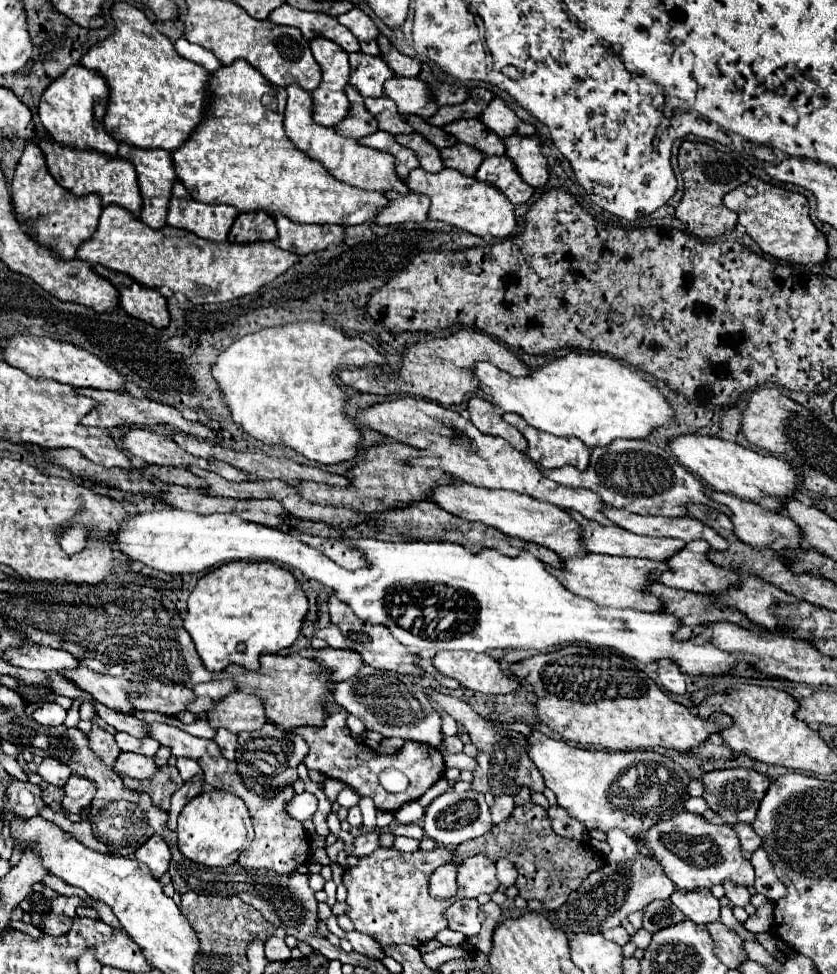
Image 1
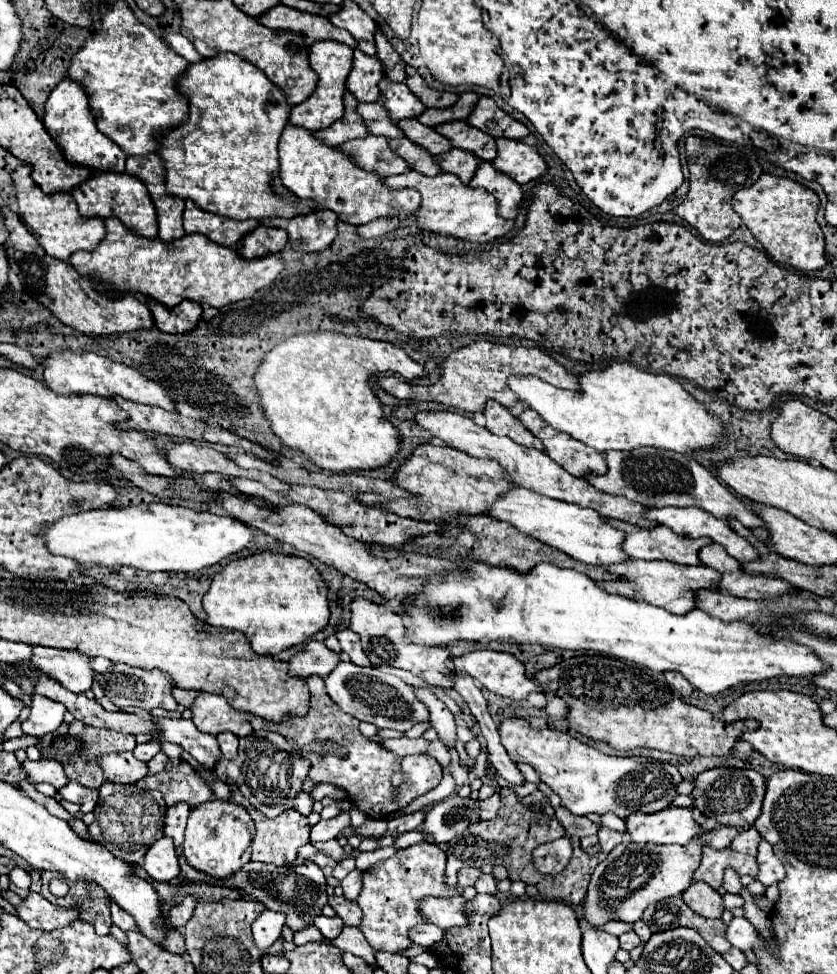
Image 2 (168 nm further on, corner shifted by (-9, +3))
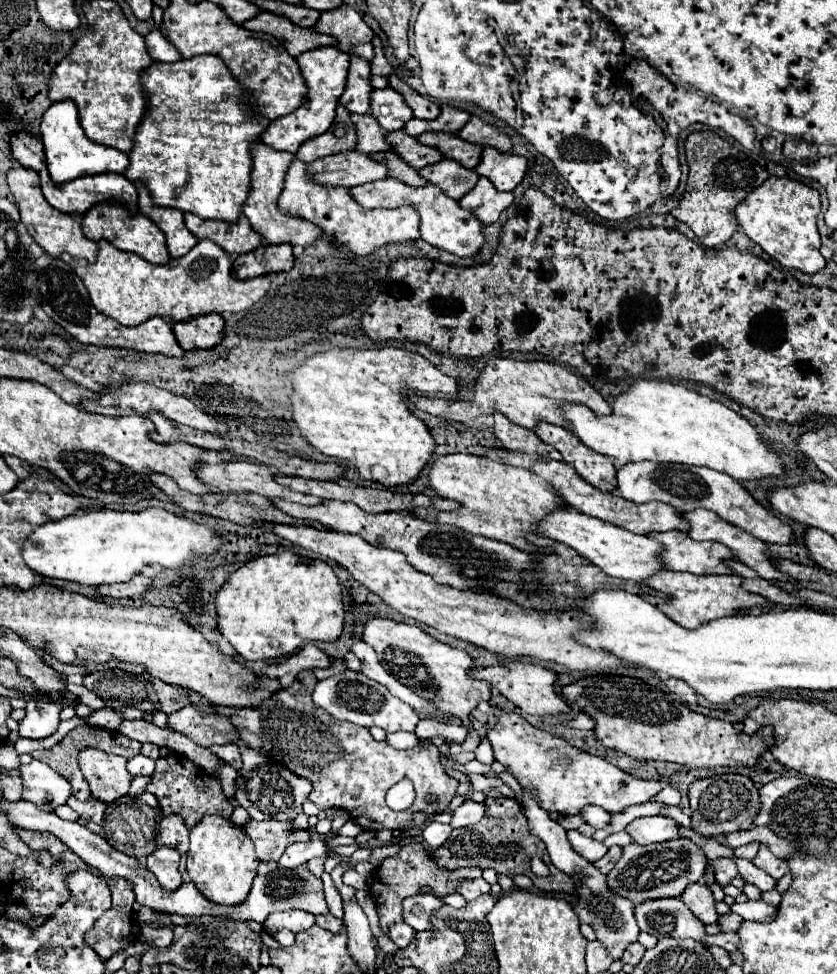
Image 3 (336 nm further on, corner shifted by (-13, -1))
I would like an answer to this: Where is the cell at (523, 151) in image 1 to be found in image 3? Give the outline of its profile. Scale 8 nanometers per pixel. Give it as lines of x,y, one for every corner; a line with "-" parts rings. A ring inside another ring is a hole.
486,147
476,173
488,177
496,189
514,191
528,173
528,161
522,155
502,153
498,149

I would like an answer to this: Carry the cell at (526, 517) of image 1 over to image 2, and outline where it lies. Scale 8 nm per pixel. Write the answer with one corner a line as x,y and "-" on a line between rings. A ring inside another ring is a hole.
516,487
510,489
504,497
500,497
494,507
490,509
490,515
500,521
512,523
520,533
538,537
542,543
556,547
564,551
566,555
574,557
576,561
588,563
588,565
612,565
612,563
624,563
630,557
624,553
624,531
614,529
606,517
596,513
594,509
582,509
572,503
562,503
544,495
538,495
530,489

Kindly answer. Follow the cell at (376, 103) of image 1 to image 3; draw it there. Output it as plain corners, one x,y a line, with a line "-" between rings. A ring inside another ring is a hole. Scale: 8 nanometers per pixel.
370,113
352,115
352,121
354,121
356,133
358,133
356,149
360,149
362,153
376,153
376,151
384,151
384,149
392,147
386,141
386,133
380,129
378,121

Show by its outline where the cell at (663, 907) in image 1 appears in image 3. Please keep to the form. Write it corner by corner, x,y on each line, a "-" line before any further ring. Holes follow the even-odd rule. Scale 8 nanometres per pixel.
680,897
656,899
638,905
636,921
640,931
646,931
656,939
692,937
702,943
706,937
706,925
696,915
692,915

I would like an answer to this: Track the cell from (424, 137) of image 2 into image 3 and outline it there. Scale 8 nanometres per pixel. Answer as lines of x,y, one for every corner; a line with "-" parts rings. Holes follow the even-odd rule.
404,129
386,133
386,135
388,135
388,143
394,145
396,153
400,153
400,157
404,157
404,161
408,161
408,165
412,165
414,169
422,169
426,165
432,165
444,159
438,149
430,145
422,145
416,137
410,137

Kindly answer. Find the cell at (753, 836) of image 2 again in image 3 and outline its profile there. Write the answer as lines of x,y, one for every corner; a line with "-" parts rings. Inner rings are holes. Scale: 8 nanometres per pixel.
748,843
748,845
742,845
742,847
736,847
734,849
734,855
736,857
740,857
740,859
748,859
748,861
752,861
754,857
756,857
756,853
758,853
758,847
760,847
760,843

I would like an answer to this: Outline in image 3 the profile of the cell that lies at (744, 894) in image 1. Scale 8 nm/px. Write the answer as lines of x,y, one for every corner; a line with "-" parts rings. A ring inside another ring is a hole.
720,859
714,863
714,877
720,885
728,885
738,877
738,869
732,859

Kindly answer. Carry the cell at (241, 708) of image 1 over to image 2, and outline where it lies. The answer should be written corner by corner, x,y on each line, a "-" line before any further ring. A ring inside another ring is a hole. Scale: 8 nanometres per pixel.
200,693
190,711
192,711
192,723
202,733
218,735
230,731
236,737
246,737
252,733
246,715
242,711
232,709
222,695

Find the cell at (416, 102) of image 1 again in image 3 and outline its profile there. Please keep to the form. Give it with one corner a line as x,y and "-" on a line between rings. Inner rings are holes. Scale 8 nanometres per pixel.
392,87
372,91
370,113
376,117
384,131
396,131
412,119
412,109
406,105
404,97

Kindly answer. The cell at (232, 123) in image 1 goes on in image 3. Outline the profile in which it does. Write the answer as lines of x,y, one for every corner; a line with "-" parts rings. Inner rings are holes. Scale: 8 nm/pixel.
198,55
176,63
154,63
142,73
142,85
148,97
148,111
134,135
134,147
128,155
130,167
124,177
148,185
156,205
190,211
200,219
236,223
250,193
252,145
262,143
262,133
270,125
270,119
258,113
250,101
250,91
236,81
226,63
216,55

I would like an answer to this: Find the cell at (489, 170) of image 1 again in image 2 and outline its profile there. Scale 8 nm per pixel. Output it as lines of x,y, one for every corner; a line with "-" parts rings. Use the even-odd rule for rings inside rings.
482,161
468,183
472,187
484,187
488,193
492,193
498,201
498,213
504,219
514,219
518,213
518,205
522,203
522,187
512,181
508,175
494,169
492,163

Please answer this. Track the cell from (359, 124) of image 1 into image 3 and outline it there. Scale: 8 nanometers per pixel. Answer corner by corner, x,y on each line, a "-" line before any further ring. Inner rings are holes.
338,105
336,109
336,119
332,127
314,139
308,139
298,151
296,157
300,161
314,161
332,153
342,153
348,149
356,149
356,127
350,121
350,111
344,105

